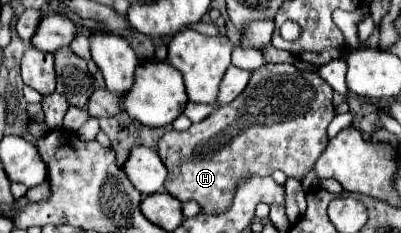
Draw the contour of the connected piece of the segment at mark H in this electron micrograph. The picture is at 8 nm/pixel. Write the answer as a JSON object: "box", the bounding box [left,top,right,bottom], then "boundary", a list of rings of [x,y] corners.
{"box":[157,64,333,212],"boundary":[[[265,64],[251,74],[249,86],[231,104],[215,108],[211,116],[193,124],[185,132],[169,130],[161,136],[157,152],[169,172],[165,180],[165,190],[181,202],[195,200],[203,210],[215,212],[229,206],[237,180],[245,176],[269,176],[275,170],[281,170],[289,178],[303,180],[303,176],[313,168],[315,160],[329,142],[327,126],[333,118],[333,90],[323,78],[313,72],[299,70],[293,64]]]}

